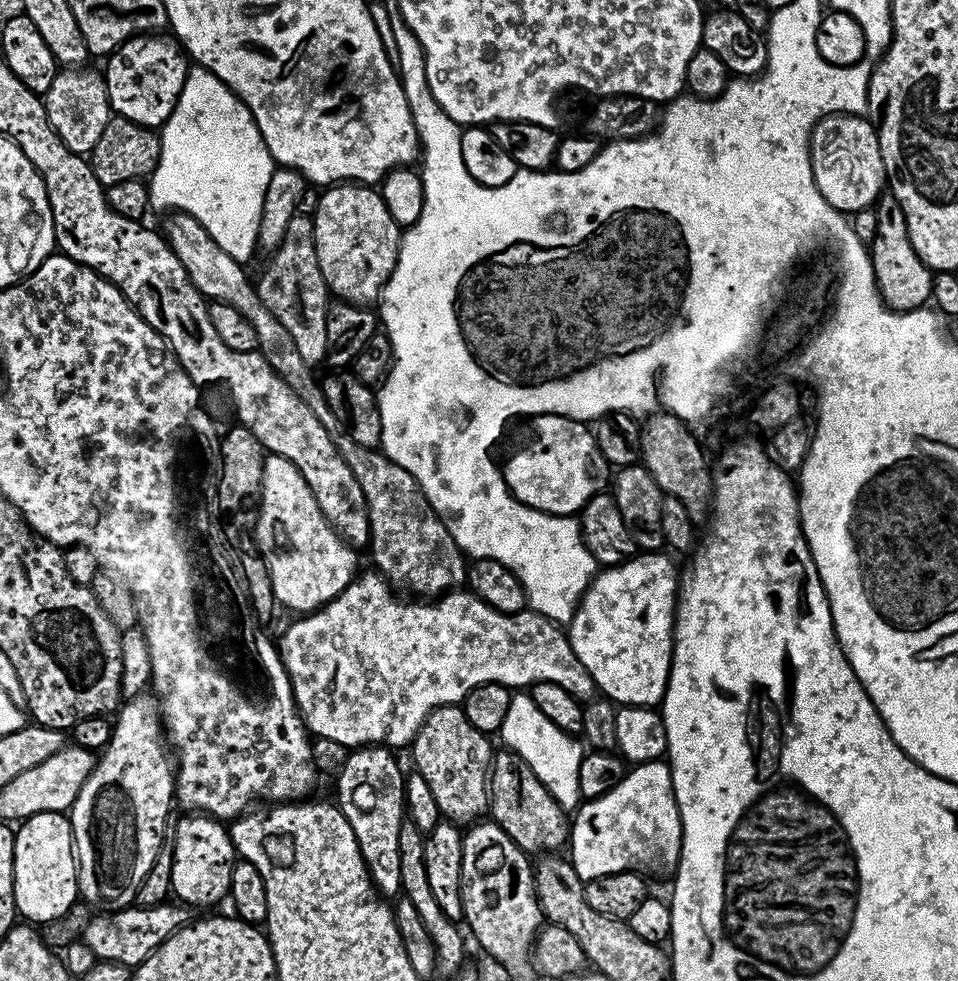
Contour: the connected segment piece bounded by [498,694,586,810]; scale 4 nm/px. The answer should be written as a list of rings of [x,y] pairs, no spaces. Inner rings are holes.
[[[513,695],[498,736],[508,743],[505,745],[511,751],[526,762],[526,766],[530,766],[530,770],[548,791],[548,795],[561,808],[572,810],[581,803],[578,770],[582,758],[586,755],[585,749],[575,735],[563,732],[558,726],[554,726],[554,722],[550,722],[550,718],[546,718],[546,714],[542,714],[542,710],[534,706],[531,695]]]

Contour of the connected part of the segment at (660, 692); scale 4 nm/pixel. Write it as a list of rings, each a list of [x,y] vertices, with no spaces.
[[[657,550],[654,552],[641,551],[639,554],[627,560],[625,564],[614,564],[597,571],[592,577],[584,595],[580,597],[580,605],[576,607],[576,613],[572,615],[571,624],[567,625],[566,635],[578,662],[590,674],[590,678],[596,683],[597,689],[607,699],[620,706],[635,706],[637,708],[650,708],[659,705],[664,698],[664,691],[668,689],[668,672],[672,668],[672,642],[674,639],[674,625],[676,622],[676,601],[678,599],[678,584],[676,588],[676,564],[671,560],[673,557],[667,551]]]

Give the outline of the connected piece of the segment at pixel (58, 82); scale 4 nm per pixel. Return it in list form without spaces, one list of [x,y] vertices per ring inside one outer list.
[[[68,66],[57,71],[50,90],[43,93],[42,99],[50,126],[71,152],[91,153],[98,138],[102,138],[102,130],[106,130],[114,115],[103,75],[97,69],[95,72],[92,66]]]

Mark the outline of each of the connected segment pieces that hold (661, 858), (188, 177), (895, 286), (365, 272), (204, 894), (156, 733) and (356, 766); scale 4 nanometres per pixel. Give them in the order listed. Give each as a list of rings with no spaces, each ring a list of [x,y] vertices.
[[[663,759],[638,764],[625,771],[622,782],[618,782],[616,788],[611,788],[593,800],[584,800],[575,809],[574,815],[570,820],[570,859],[581,880],[587,882],[619,872],[638,872],[648,878],[677,875],[686,830],[682,826],[674,794],[672,769]]]
[[[192,66],[188,69],[188,77],[182,86],[182,94],[178,98],[178,102],[172,111],[172,119],[165,122],[160,137],[160,161],[156,163],[156,167],[150,173],[150,204],[153,209],[156,208],[174,208],[177,213],[184,213],[193,216],[208,232],[210,238],[214,240],[230,256],[230,258],[244,262],[252,251],[257,251],[257,236],[259,234],[260,219],[263,214],[263,202],[266,198],[267,187],[270,184],[271,176],[274,171],[274,161],[268,152],[267,146],[264,144],[262,134],[258,130],[258,126],[254,122],[254,118],[250,114],[247,106],[240,101],[232,89],[228,88],[213,73],[208,72],[199,66]]]
[[[881,195],[876,201],[876,233],[870,242],[872,269],[876,279],[876,288],[888,307],[896,312],[909,312],[915,308],[923,308],[934,296],[934,273],[918,258],[914,246],[910,242],[910,234],[906,226],[904,211],[895,196]]]
[[[340,182],[321,191],[312,225],[318,266],[331,295],[356,306],[375,305],[396,265],[402,235],[400,225],[390,218],[390,210],[386,210],[379,191],[359,182]]]
[[[208,816],[182,817],[176,824],[176,841],[172,844],[172,856],[170,855],[172,892],[175,899],[188,906],[197,904],[200,908],[206,907],[207,904],[218,903],[223,896],[225,899],[230,892],[230,874],[237,859],[238,853],[236,847],[233,846],[229,829],[225,825],[223,828],[218,821],[211,820]]]
[[[144,696],[126,704],[119,709],[120,717],[112,724],[112,737],[108,747],[99,753],[91,774],[86,778],[70,809],[79,895],[93,909],[103,910],[105,913],[136,904],[142,878],[150,874],[150,866],[154,866],[161,855],[160,843],[164,840],[164,823],[172,808],[172,796],[174,800],[174,764],[173,761],[172,764],[168,761],[168,752],[160,741],[161,713],[157,705],[152,705]]]
[[[361,746],[349,751],[336,776],[335,803],[340,812],[350,822],[350,830],[354,830],[354,838],[360,847],[368,875],[379,895],[392,898],[392,888],[401,888],[401,859],[399,857],[399,830],[406,824],[405,773],[400,773],[400,764],[393,753],[383,746]]]

